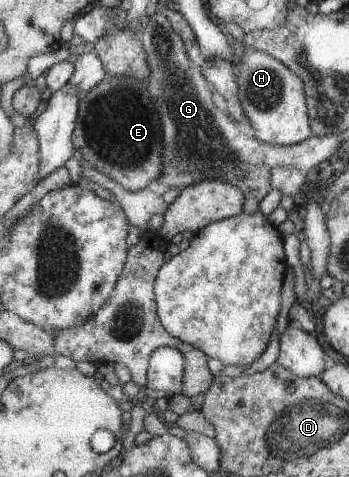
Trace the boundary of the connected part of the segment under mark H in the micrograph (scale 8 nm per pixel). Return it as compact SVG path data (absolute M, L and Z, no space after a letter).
M262 51L250 52L236 64L240 100L246 111L251 131L265 143L292 146L314 136L309 117L305 82L285 63Z

